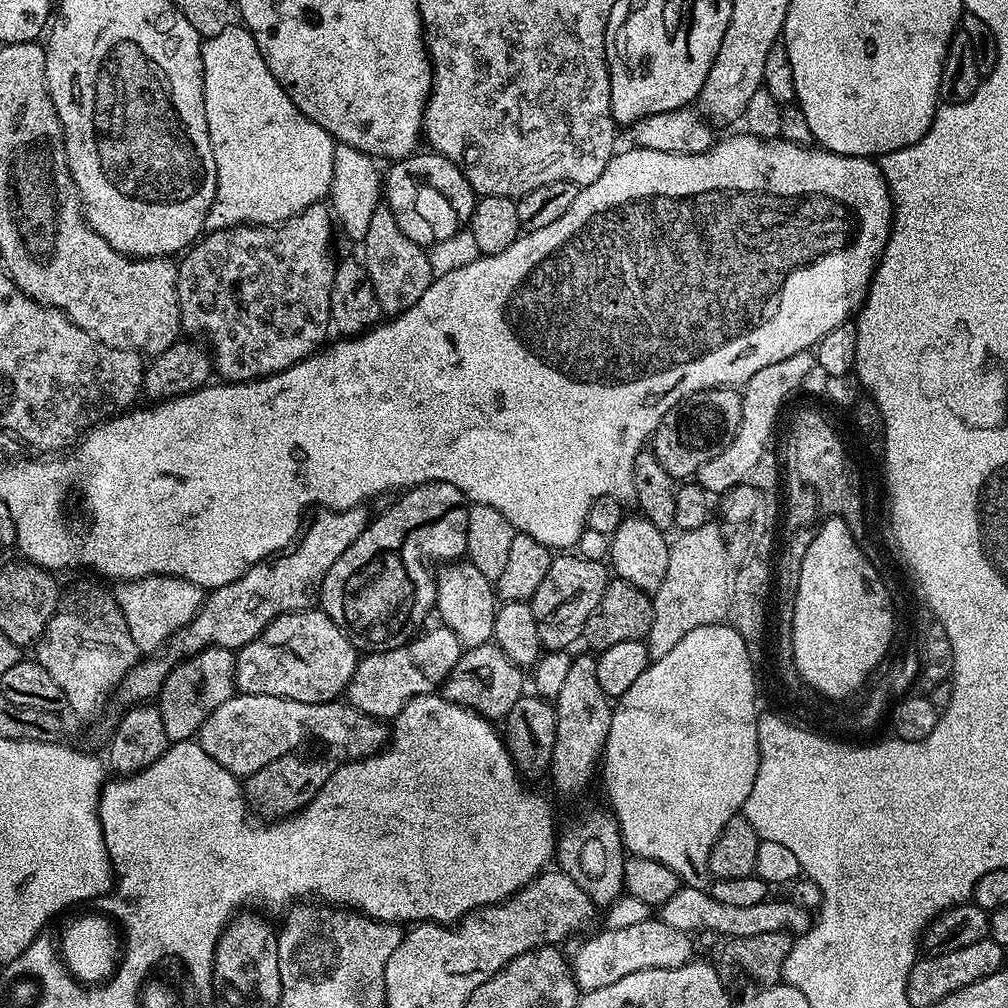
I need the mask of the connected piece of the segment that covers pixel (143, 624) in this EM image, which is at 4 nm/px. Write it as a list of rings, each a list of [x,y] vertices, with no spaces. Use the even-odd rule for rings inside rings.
[[[143,576],[137,580],[121,580],[115,585],[114,595],[126,618],[130,638],[134,638],[137,653],[156,654],[180,628],[185,628],[204,605],[205,589],[177,576]]]

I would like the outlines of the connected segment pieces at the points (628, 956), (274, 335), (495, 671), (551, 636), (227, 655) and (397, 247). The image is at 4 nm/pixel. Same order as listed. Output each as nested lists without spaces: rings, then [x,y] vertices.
[[[652,916],[590,937],[572,956],[572,974],[581,991],[593,992],[646,969],[677,969],[695,957],[693,937]]]
[[[323,203],[311,204],[280,224],[245,222],[237,224],[235,228],[218,228],[209,231],[207,235],[197,240],[191,248],[183,253],[182,259],[184,261],[182,259],[179,261],[176,270],[176,285],[178,286],[178,298],[180,299],[180,326],[189,337],[204,338],[200,336],[208,336],[206,344],[210,349],[212,366],[215,375],[221,381],[258,380],[265,376],[272,376],[284,368],[289,368],[298,362],[302,362],[308,356],[313,356],[315,352],[325,347],[326,341],[329,339],[327,336],[328,332],[330,333],[332,322],[330,290],[334,286],[334,274],[337,266],[337,261],[335,259],[332,260],[332,252],[328,249],[328,239],[332,236],[332,224],[334,228],[333,213]]]
[[[494,642],[461,651],[454,670],[442,685],[444,699],[471,708],[493,722],[503,721],[514,710],[514,702],[525,695],[525,673]]]
[[[578,554],[553,555],[546,578],[542,578],[542,586],[538,586],[530,601],[532,613],[538,621],[541,649],[563,652],[571,649],[576,639],[579,641],[583,637],[586,622],[590,614],[594,614],[594,606],[602,602],[609,579],[609,569],[599,560],[587,560]]]
[[[204,648],[193,656],[181,659],[166,678],[160,688],[158,707],[162,714],[162,727],[166,730],[169,741],[191,740],[199,733],[202,722],[222,706],[237,691],[236,686],[236,657],[231,648]]]
[[[386,206],[374,210],[374,218],[370,218],[370,227],[366,230],[362,248],[364,269],[370,274],[378,302],[385,313],[405,312],[414,306],[414,302],[418,302],[418,298],[422,298],[422,294],[426,294],[434,279],[428,252],[402,234],[402,226],[398,226],[394,214]]]

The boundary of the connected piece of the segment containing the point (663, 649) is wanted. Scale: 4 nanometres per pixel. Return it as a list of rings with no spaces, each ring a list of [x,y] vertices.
[[[709,522],[694,530],[680,532],[677,537],[668,549],[670,562],[666,566],[666,578],[662,578],[662,586],[658,586],[651,597],[652,621],[646,643],[652,660],[670,654],[690,630],[719,624],[727,614],[730,573],[726,542],[719,523]]]

